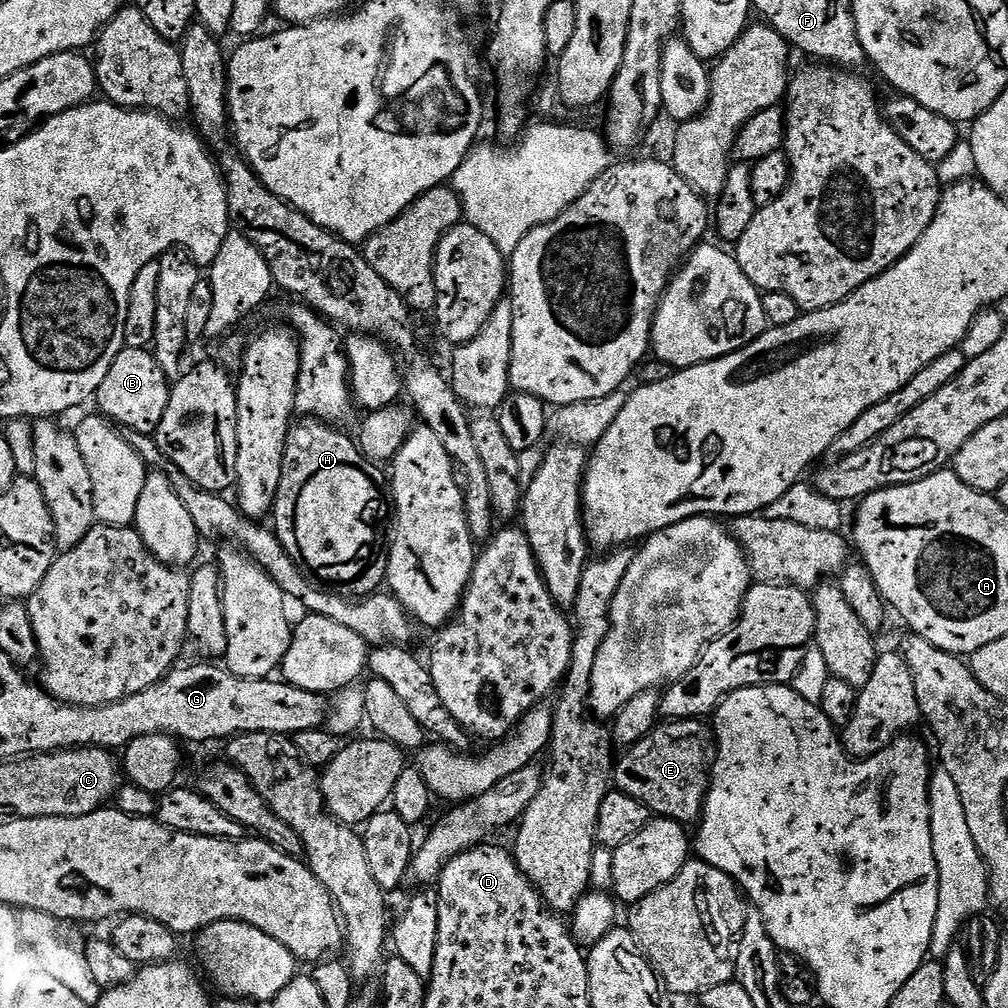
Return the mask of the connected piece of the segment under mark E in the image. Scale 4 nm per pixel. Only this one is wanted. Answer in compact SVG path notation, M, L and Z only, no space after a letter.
M703 719L698 720L668 720L657 723L656 728L646 738L627 749L624 757L614 764L614 784L619 791L630 798L642 802L648 807L649 813L665 820L676 820L685 826L692 826L703 817L704 799L708 797L710 787L710 752L707 744L713 743L714 736Z

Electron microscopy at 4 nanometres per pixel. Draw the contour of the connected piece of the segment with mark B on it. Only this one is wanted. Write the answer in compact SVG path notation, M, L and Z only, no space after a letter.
M124 347L118 358L114 358L114 366L110 366L106 378L102 378L102 386L98 386L94 404L121 429L155 437L158 426L162 426L162 418L166 418L166 406L171 397L170 378L162 366L158 366L155 355L146 348Z

